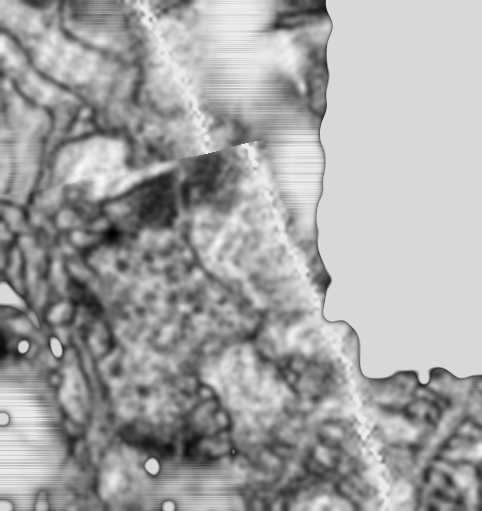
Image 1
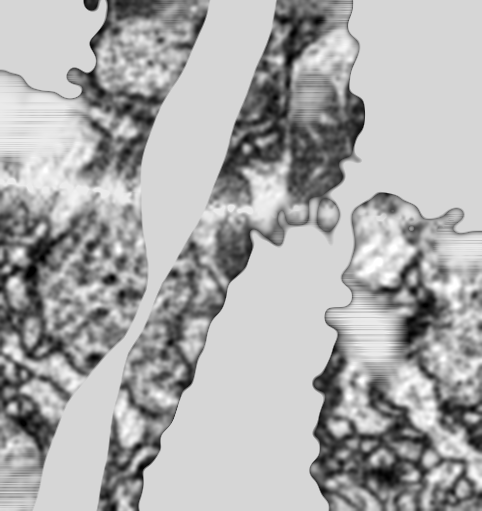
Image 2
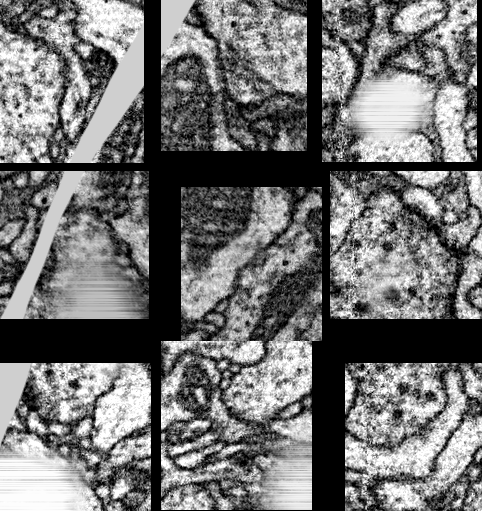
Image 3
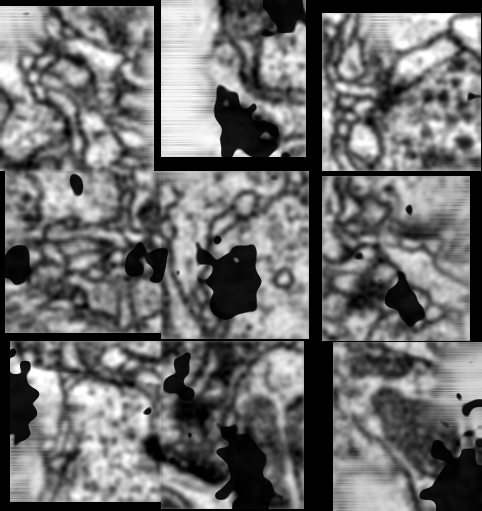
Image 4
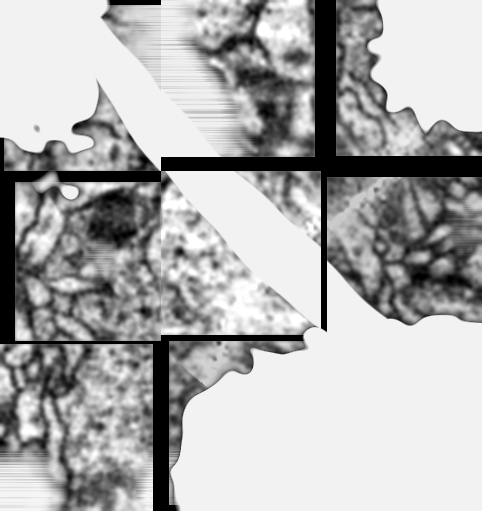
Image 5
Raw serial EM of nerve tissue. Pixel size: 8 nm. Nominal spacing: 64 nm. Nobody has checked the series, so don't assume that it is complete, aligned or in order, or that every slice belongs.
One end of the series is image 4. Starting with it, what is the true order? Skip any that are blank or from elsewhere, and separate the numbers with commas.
4, 2, 3, 1, 5

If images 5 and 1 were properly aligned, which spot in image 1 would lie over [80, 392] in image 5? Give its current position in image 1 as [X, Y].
[119, 352]

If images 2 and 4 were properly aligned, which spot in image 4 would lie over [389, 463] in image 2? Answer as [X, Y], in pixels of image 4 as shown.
[358, 293]

